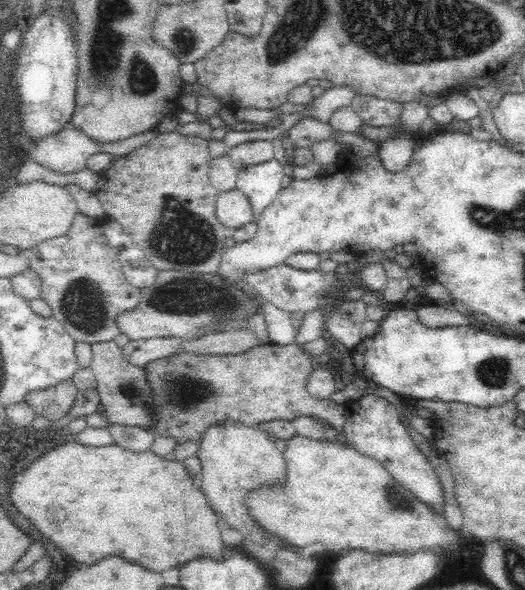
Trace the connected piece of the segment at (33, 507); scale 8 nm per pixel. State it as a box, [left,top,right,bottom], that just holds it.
[10,440,226,572]

